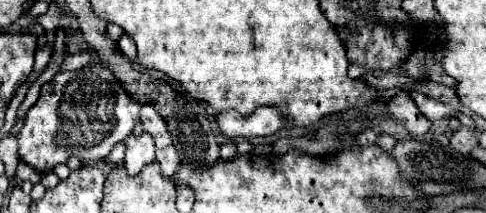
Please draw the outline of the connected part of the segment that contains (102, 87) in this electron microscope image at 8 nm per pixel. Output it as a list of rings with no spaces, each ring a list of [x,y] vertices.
[[[92,64],[76,72],[58,72],[50,82],[42,86],[38,102],[26,112],[24,126],[16,134],[18,154],[24,164],[32,166],[40,174],[48,174],[54,166],[66,164],[70,156],[78,156],[84,164],[94,164],[106,158],[118,142],[122,142],[128,134],[132,134],[132,128],[138,122],[140,122],[140,104],[136,104],[126,94],[122,84],[102,64]]]

